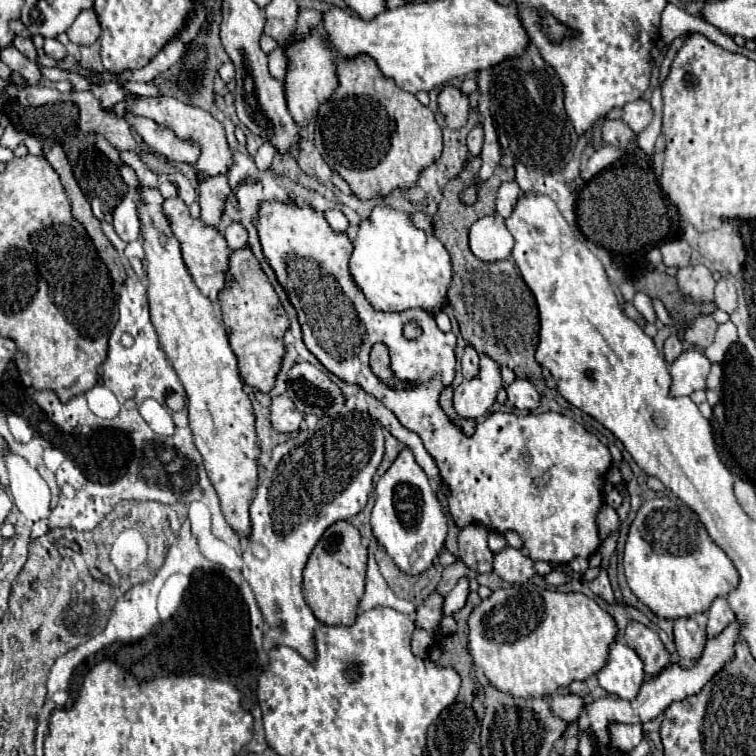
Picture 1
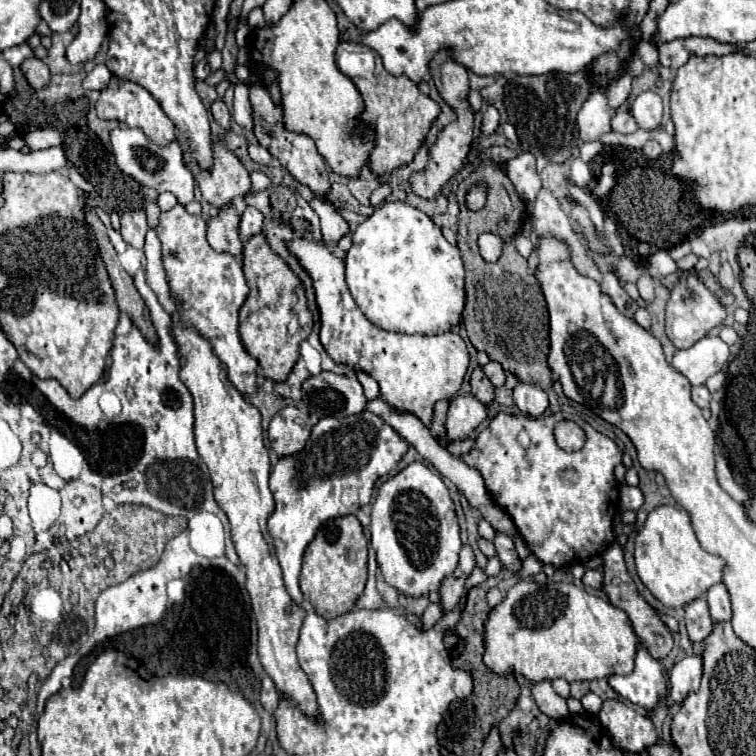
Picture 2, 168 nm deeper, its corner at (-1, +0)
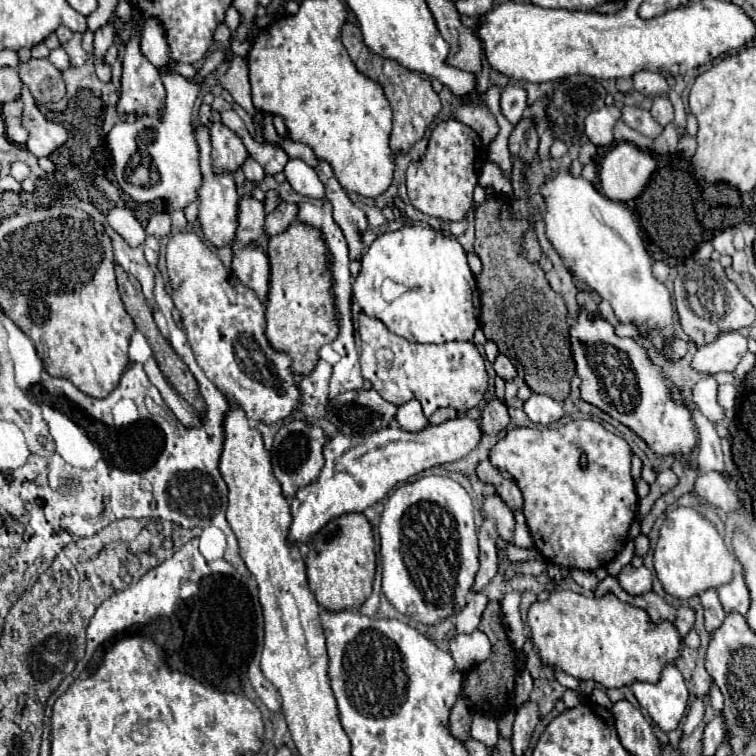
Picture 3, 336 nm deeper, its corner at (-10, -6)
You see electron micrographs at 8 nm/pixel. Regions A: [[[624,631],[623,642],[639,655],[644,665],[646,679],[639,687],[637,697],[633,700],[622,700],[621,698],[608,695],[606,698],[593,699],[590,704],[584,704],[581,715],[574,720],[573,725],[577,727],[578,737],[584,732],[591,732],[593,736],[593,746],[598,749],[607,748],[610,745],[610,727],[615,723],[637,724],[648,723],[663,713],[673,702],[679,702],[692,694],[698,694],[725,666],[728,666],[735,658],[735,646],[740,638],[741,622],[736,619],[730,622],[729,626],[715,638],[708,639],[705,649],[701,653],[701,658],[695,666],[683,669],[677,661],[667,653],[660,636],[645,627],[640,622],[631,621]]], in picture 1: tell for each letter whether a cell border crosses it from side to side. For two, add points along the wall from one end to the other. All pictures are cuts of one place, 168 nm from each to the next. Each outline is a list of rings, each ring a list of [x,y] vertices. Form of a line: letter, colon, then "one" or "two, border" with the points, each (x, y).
A: two, border (673, 659), (659, 673), (646, 677)

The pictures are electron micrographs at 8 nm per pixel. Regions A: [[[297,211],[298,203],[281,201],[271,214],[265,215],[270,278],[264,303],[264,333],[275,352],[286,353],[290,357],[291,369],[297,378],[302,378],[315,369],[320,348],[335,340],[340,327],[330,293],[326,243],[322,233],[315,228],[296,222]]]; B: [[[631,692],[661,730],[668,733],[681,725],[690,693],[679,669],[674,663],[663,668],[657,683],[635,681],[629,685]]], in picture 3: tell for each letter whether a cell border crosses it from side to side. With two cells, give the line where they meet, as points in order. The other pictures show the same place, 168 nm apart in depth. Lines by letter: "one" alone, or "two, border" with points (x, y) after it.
A: two, border (295, 221), (282, 231), (267, 237)
B: one

